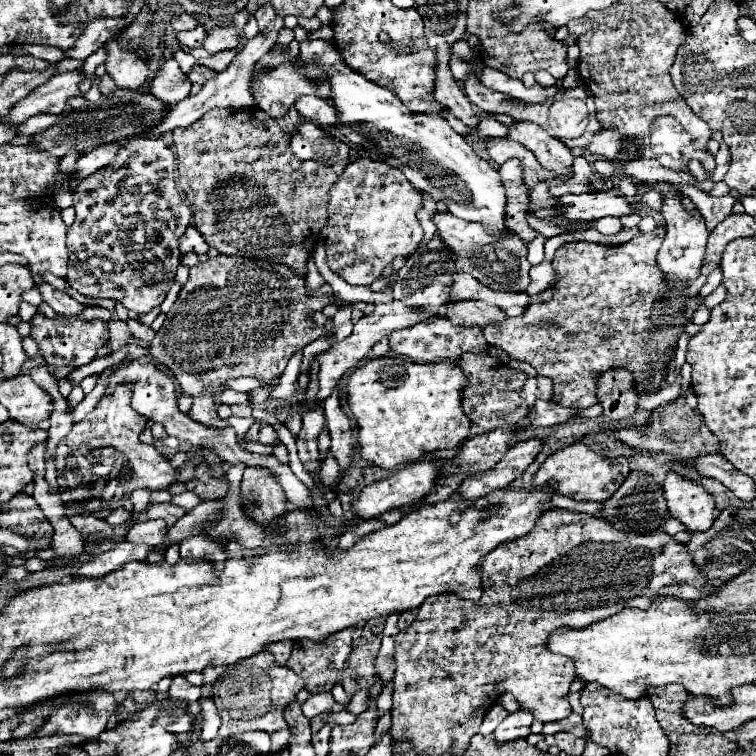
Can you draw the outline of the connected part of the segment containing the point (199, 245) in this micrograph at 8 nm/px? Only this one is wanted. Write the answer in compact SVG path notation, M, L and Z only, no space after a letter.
M189 225L187 231L179 237L179 251L181 251L181 253L187 253L187 251L207 253L207 251L209 251L209 245L205 243L203 235L201 235L193 225Z

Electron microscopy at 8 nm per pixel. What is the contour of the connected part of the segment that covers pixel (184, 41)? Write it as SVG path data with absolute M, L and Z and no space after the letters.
M197 25L197 27L191 29L191 31L181 31L181 33L177 33L177 39L181 41L181 45L185 45L185 47L189 47L189 49L195 49L195 47L201 47L201 45L203 45L205 35L207 35L205 27L203 27L203 25Z

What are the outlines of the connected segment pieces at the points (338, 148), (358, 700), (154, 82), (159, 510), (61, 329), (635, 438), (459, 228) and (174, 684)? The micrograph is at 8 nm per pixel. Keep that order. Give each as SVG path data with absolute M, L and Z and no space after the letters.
M303 123L291 137L291 151L297 159L315 159L321 165L335 165L349 157L349 145L323 131L315 123Z
M357 691L357 693L351 697L351 701L349 701L349 705L347 705L347 711L353 713L353 715L359 715L359 713L365 709L367 699L369 699L369 691Z
M169 59L149 83L149 91L153 93L153 97L163 101L165 105L169 105L171 101L183 101L185 97L189 97L189 89L191 81L179 69L175 59Z
M161 503L161 505L151 505L147 509L147 517L149 519L163 519L167 525L175 525L179 521L179 517L183 517L185 509L173 505L173 503Z
M35 315L31 319L31 337L39 343L41 355L45 357L45 361L49 365L55 365L55 367L61 367L61 365L81 367L97 355L97 349L101 345L107 343L109 333L107 333L105 321L101 321L101 319L81 321L81 319L71 317L71 319L67 319L67 323L63 323L59 319L47 319L43 315Z
M691 389L681 393L671 403L657 407L651 415L649 427L643 433L627 429L627 431L619 431L617 439L621 439L623 443L627 443L631 447L647 449L647 451L659 453L659 455L663 453L663 455L671 455L671 457L681 457L683 461L693 461L699 455L719 455L721 453L717 437L703 425L703 417L697 411L697 399Z
M437 213L433 217L439 237L445 241L447 247L453 249L457 263L455 271L457 273L469 273L473 275L481 285L493 289L493 291L525 291L529 285L529 269L531 263L527 261L527 245L519 237L503 237L503 239L493 239L489 237L481 225L457 219L451 213Z
M175 677L171 681L169 687L169 695L175 699L185 699L185 701L193 701L193 705L199 701L201 697L201 687L193 687L185 677Z

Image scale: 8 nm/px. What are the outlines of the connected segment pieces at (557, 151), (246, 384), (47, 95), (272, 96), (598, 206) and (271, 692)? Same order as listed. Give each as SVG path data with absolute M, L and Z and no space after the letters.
M527 121L517 123L509 129L507 137L527 147L537 157L541 167L545 167L553 175L571 177L573 161L575 161L571 149L561 139L547 135L539 125Z
M239 377L239 379L231 379L225 383L225 387L231 387L235 391L253 391L261 385L263 385L263 381L255 379L255 377Z
M105 43L95 53L91 53L87 59L83 59L83 67L81 69L55 75L45 85L39 85L37 89L33 89L25 99L21 99L9 111L7 117L3 117L3 121L25 123L29 117L39 115L39 113L63 113L65 111L65 103L69 99L85 95L81 91L81 87L79 87L81 81L93 79L97 67L107 61L107 55L109 55L109 45Z
M283 63L269 73L259 71L253 75L255 105L269 117L283 117L303 95L329 97L329 93L329 79L319 77L313 81L305 73L305 65L299 63Z
M599 191L599 193L567 193L559 197L561 205L565 205L565 217L575 221L589 221L601 217L625 217L637 213L635 205L627 201L623 195L615 195L613 191Z
M261 651L237 665L227 665L223 675L213 685L213 701L221 715L218 733L231 735L233 731L267 731L275 743L285 745L289 727L283 719L283 711L295 701L295 695L303 689L303 679L289 667L279 667L269 651Z

